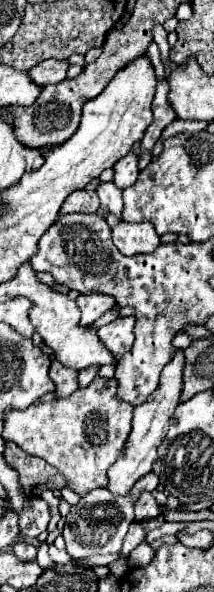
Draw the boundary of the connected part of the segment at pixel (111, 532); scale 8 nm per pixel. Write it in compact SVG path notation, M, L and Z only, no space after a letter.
M156 472L144 476L140 482L136 482L136 490L132 490L132 498L116 498L116 494L108 494L108 490L92 490L88 496L80 498L76 506L70 508L66 516L66 526L62 530L62 536L66 540L66 550L72 558L80 560L94 554L118 554L122 548L122 540L128 532L128 526L134 522L132 514L132 502L136 502L136 494L140 490L156 490L160 478Z

